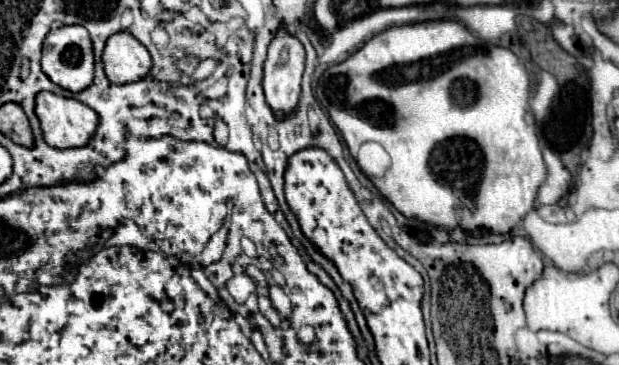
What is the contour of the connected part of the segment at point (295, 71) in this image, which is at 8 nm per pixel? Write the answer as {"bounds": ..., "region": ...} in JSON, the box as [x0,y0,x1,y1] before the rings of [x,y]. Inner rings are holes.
{"bounds":[264,26,306,116],"region":[[[280,26],[274,40],[268,46],[268,58],[264,62],[264,94],[268,104],[274,108],[276,116],[288,116],[298,106],[304,60],[306,60],[306,52],[302,42],[296,36],[292,36],[284,26]]]}

